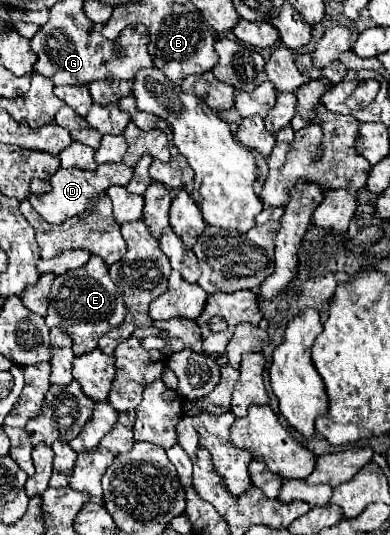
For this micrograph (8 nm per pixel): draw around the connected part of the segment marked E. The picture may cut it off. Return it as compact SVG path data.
M91 257L85 267L55 277L49 297L49 313L45 317L47 327L59 327L73 339L73 353L79 357L97 347L101 335L105 335L125 317L125 303L121 289L109 279L109 267L101 257Z

